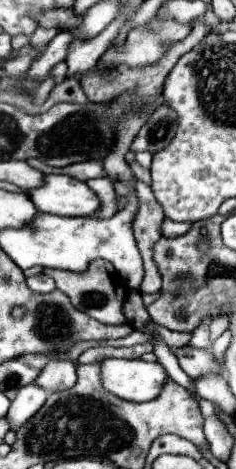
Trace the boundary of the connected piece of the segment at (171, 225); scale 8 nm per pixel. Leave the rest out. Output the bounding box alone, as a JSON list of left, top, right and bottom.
[163,218,191,238]

